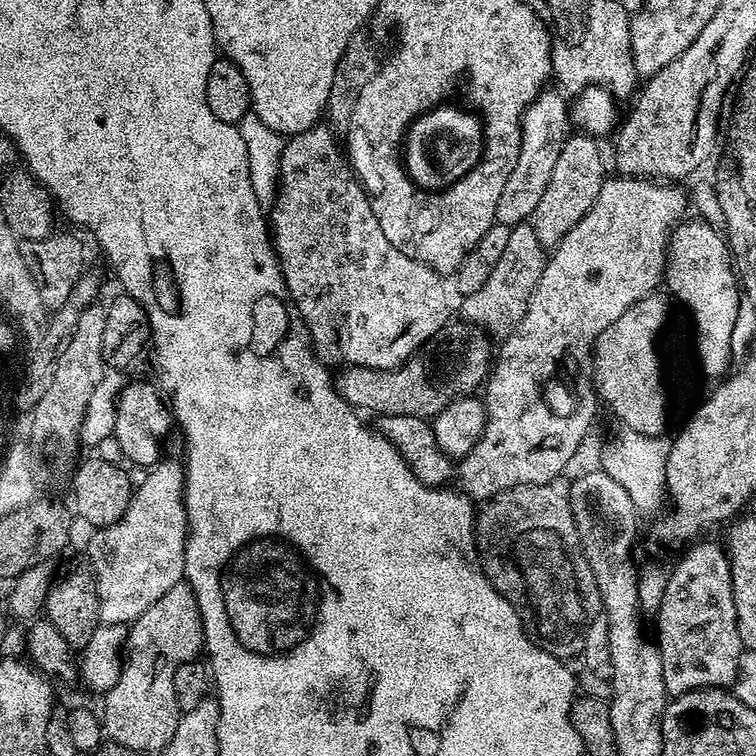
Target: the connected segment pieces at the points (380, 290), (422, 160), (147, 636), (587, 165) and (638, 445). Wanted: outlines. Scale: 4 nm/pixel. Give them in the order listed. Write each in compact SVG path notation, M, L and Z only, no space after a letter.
M321 122L284 140L278 183L270 204L272 247L276 249L280 273L288 287L288 299L304 319L321 361L328 362L331 356L340 355L348 366L397 368L409 356L419 353L431 336L443 333L459 309L462 297L451 275L435 272L390 246L386 234L382 234L382 226L378 226L378 218L374 218L364 185L356 179L345 149L336 139L337 133Z
M441 106L419 116L412 127L415 142L412 148L402 152L402 159L410 162L412 180L418 186L427 186L439 192L465 176L480 160L484 153L484 126L481 117L475 111Z
M187 582L170 586L170 590L127 629L126 655L118 682L102 696L102 727L107 739L143 754L159 754L170 738L174 738L182 715L181 701L174 690L174 670L187 660L195 659L203 646L204 627L194 590Z
M575 134L576 136L569 135L565 139L564 143L560 145L560 153L558 154L558 162L554 162L554 171L550 173L550 182L546 182L546 191L542 193L542 199L539 200L538 206L534 210L532 219L530 221L534 234L538 234L538 242L545 246L555 246L562 242L562 238L566 234L570 234L570 230L574 230L574 226L578 226L580 219L586 215L590 210L590 206L594 206L594 198L598 198L598 190L602 190L604 181L606 179L606 173L604 173L604 160L600 157L600 148L595 139L587 134Z
M621 427L619 431L601 450L599 467L630 494L630 501L636 507L637 513L656 512L660 503L663 500L665 503L666 500L666 462L670 458L672 440L664 434L647 436L625 427Z

